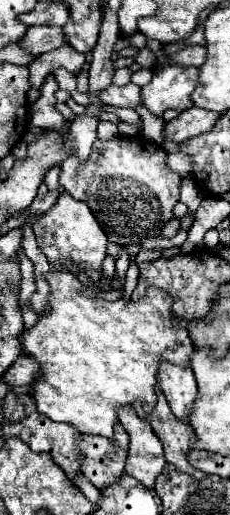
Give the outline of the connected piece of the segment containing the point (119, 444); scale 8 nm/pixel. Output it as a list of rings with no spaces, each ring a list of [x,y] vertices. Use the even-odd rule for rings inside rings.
[[[115,425],[115,439],[83,435],[79,443],[83,451],[83,475],[97,487],[105,489],[121,479],[129,455],[129,439],[125,429]],[[123,435],[123,437],[121,437]]]

